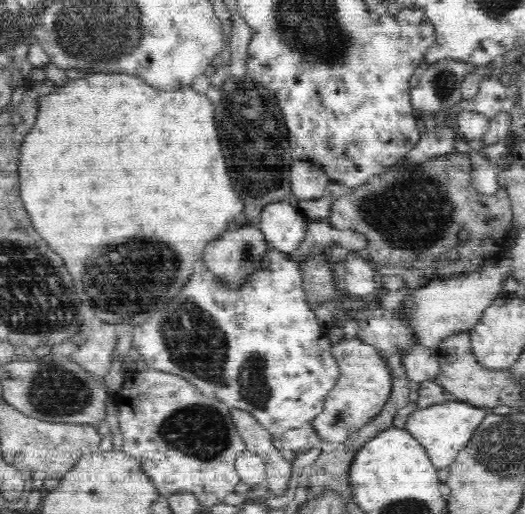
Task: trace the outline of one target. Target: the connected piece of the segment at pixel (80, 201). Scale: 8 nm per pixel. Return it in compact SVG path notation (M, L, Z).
M87 73L84 78L70 80L65 86L59 87L57 93L41 97L37 121L21 145L18 167L20 197L39 236L47 241L47 245L51 245L51 249L55 249L55 253L61 255L71 277L75 279L73 299L79 305L85 301L93 305L101 321L141 325L143 321L167 309L169 303L181 293L187 279L193 275L195 263L202 259L207 243L226 232L229 223L243 211L243 202L233 191L231 177L223 159L217 125L213 123L215 115L211 104L205 95L199 95L189 87L157 90L154 86L149 87L149 83L138 74L129 73Z

